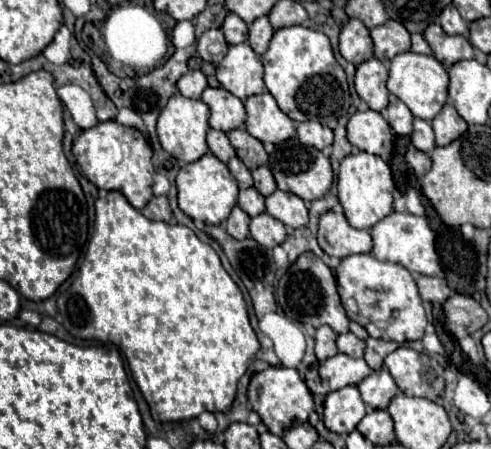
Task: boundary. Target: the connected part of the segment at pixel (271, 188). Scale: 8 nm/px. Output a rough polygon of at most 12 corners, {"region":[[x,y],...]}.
{"region":[[268,167],[252,171],[254,187],[264,197],[276,191],[276,181]]}

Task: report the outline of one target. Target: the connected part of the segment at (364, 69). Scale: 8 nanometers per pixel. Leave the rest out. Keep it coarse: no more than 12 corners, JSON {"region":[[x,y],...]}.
{"region":[[378,59],[356,67],[356,91],[372,111],[388,105],[388,69]]}

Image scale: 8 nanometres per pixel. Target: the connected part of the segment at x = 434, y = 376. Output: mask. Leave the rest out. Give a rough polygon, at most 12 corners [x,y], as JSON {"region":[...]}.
{"region":[[398,347],[384,359],[398,389],[436,401],[444,367]]}

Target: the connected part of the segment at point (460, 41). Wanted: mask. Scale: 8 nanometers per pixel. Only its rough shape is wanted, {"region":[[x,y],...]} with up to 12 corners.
{"region":[[432,23],[422,33],[434,57],[448,69],[474,59],[462,35],[446,35]]}

